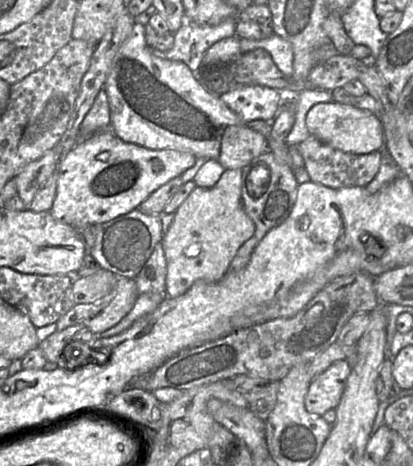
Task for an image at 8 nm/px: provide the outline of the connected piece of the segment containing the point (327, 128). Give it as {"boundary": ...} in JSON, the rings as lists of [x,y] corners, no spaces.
{"boundary":[[[338,102],[318,103],[306,115],[306,126],[311,136],[344,152],[368,154],[381,151],[385,146],[385,133],[380,118],[367,110]]]}

